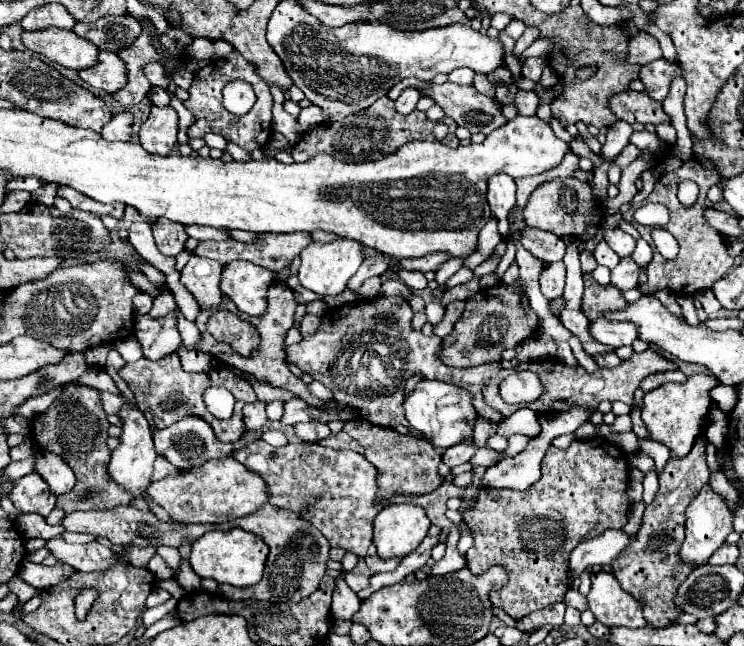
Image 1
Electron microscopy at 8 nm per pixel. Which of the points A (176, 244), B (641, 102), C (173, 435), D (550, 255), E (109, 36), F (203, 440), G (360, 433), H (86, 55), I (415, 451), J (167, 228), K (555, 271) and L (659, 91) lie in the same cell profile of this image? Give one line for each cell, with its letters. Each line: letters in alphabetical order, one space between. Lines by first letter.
A J
B
C F
D
E
G I
H
K
L

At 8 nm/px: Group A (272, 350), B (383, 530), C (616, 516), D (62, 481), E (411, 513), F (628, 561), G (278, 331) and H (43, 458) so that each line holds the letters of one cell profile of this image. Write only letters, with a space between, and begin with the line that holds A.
A G
B E
C
D H
F

